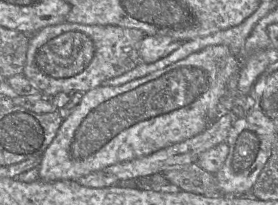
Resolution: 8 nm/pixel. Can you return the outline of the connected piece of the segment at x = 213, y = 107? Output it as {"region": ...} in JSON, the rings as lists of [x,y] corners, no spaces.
{"region":[[[212,45],[163,69],[120,86],[98,86],[82,95],[80,103],[63,119],[53,141],[38,166],[43,182],[73,180],[125,161],[153,154],[173,144],[184,142],[212,124],[221,114],[221,98],[228,82],[242,66],[239,57],[224,45]]]}

